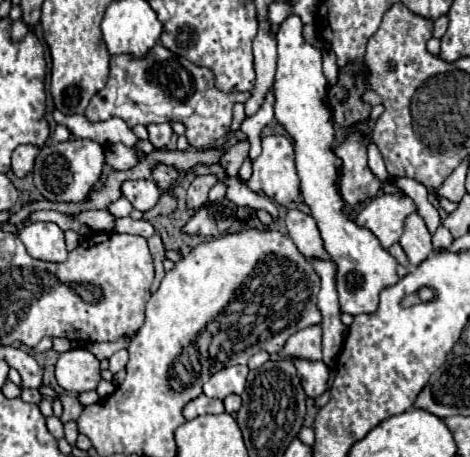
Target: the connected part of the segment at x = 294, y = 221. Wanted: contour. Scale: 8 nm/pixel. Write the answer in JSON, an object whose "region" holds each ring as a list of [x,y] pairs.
{"region":[[[290,209],[286,213],[286,229],[288,229],[288,237],[296,243],[298,251],[304,257],[322,257],[326,261],[330,259],[330,257],[326,257],[316,221],[308,213],[298,211],[298,209]]]}

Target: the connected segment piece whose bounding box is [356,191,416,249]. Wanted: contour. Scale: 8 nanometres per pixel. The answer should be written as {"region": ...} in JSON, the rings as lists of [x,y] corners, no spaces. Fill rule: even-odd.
{"region":[[[402,191],[382,193],[366,203],[366,207],[356,215],[356,223],[368,227],[380,241],[384,249],[394,245],[402,231],[404,221],[410,213],[416,213],[414,201]]]}

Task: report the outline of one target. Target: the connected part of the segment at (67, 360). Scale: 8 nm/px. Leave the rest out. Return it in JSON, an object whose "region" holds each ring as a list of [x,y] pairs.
{"region":[[[70,349],[60,353],[56,379],[68,393],[84,393],[100,383],[100,361],[88,349]]]}

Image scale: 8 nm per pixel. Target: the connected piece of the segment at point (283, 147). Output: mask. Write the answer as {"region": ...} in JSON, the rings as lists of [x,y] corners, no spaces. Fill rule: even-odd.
{"region":[[[270,135],[262,139],[262,153],[252,165],[254,173],[248,187],[256,193],[266,193],[280,205],[300,201],[298,175],[294,167],[294,147],[284,135]]]}

